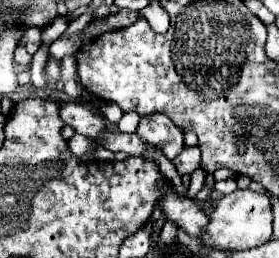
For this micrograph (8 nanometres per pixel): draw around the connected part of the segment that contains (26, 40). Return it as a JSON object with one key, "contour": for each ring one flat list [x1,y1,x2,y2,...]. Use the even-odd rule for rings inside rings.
{"contour":[[30,28,30,32,24,32,24,38,18,42,20,46,24,46,28,50,28,54,34,54,38,48,40,48,40,34,38,28]]}

